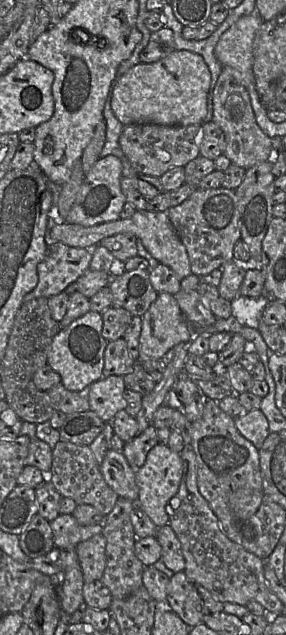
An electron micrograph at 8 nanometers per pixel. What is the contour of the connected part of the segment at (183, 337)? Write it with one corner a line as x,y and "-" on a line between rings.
161,292
142,316
138,360
160,360
170,349
180,343
189,343
193,337
194,330
186,321
175,297
167,292

